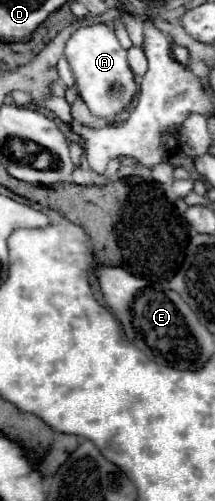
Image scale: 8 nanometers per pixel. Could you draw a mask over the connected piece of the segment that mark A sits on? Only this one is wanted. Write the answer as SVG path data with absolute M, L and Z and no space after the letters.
M105 23L79 27L65 43L65 57L75 73L79 95L85 99L85 103L95 115L119 115L127 107L127 103L135 95L135 81L133 71L127 63L127 51L119 45L113 27Z

